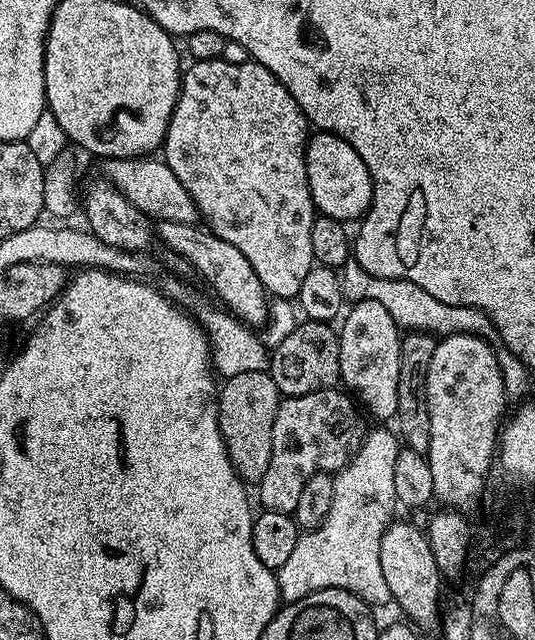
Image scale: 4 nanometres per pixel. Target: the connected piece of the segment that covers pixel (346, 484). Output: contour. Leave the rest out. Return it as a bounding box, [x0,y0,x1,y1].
[275,429,399,608]

